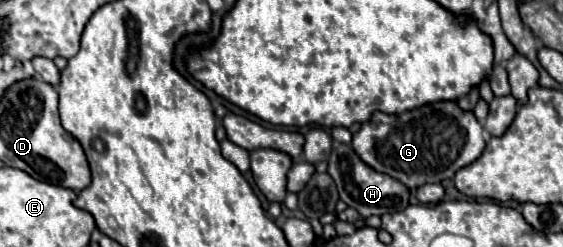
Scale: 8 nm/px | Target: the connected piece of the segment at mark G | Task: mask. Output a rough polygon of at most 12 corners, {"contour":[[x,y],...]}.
{"contour":[[453,101],[373,113],[353,135],[363,163],[411,193],[485,149]]}

